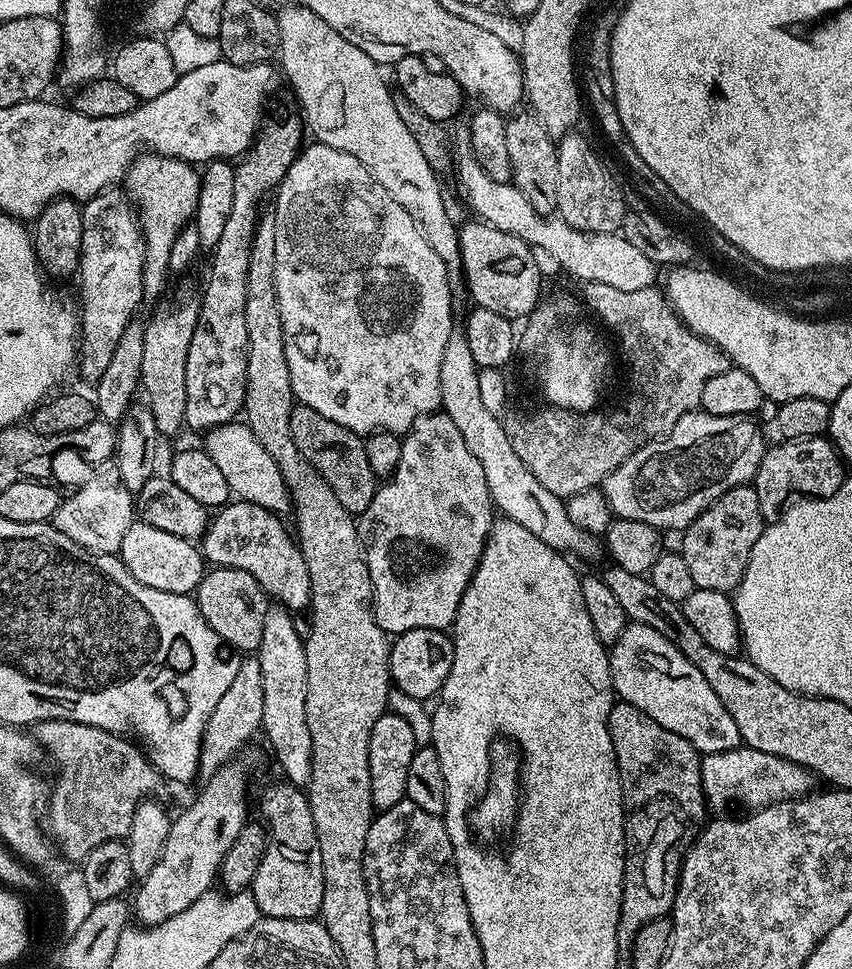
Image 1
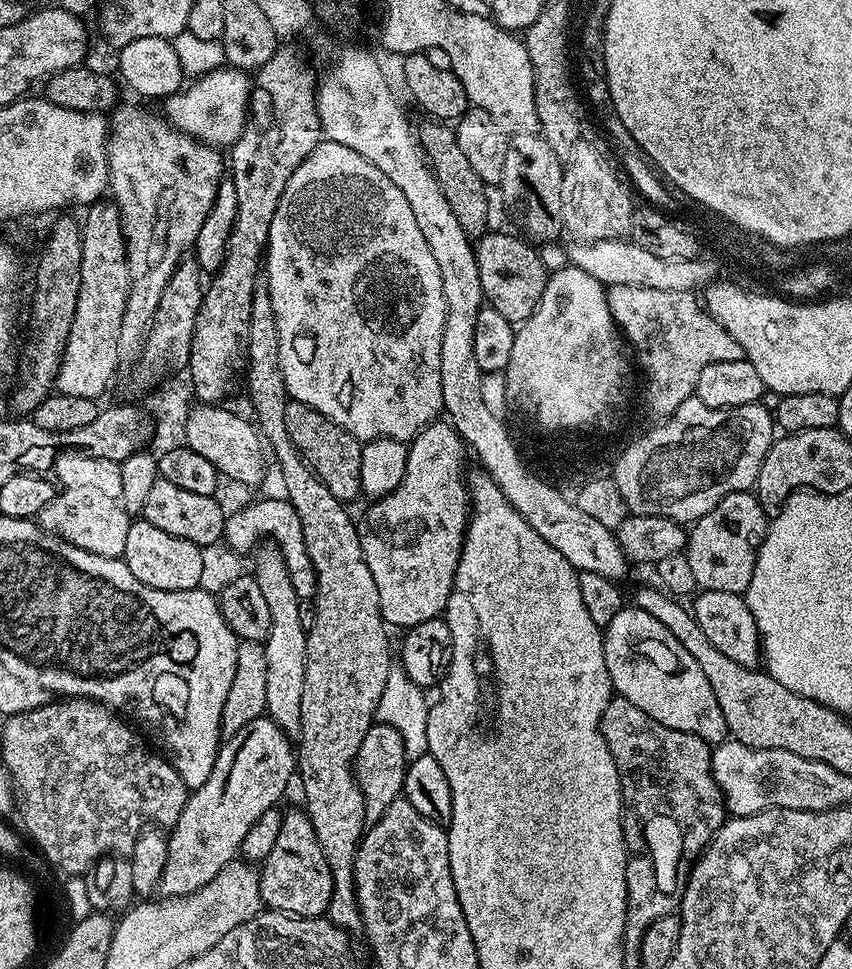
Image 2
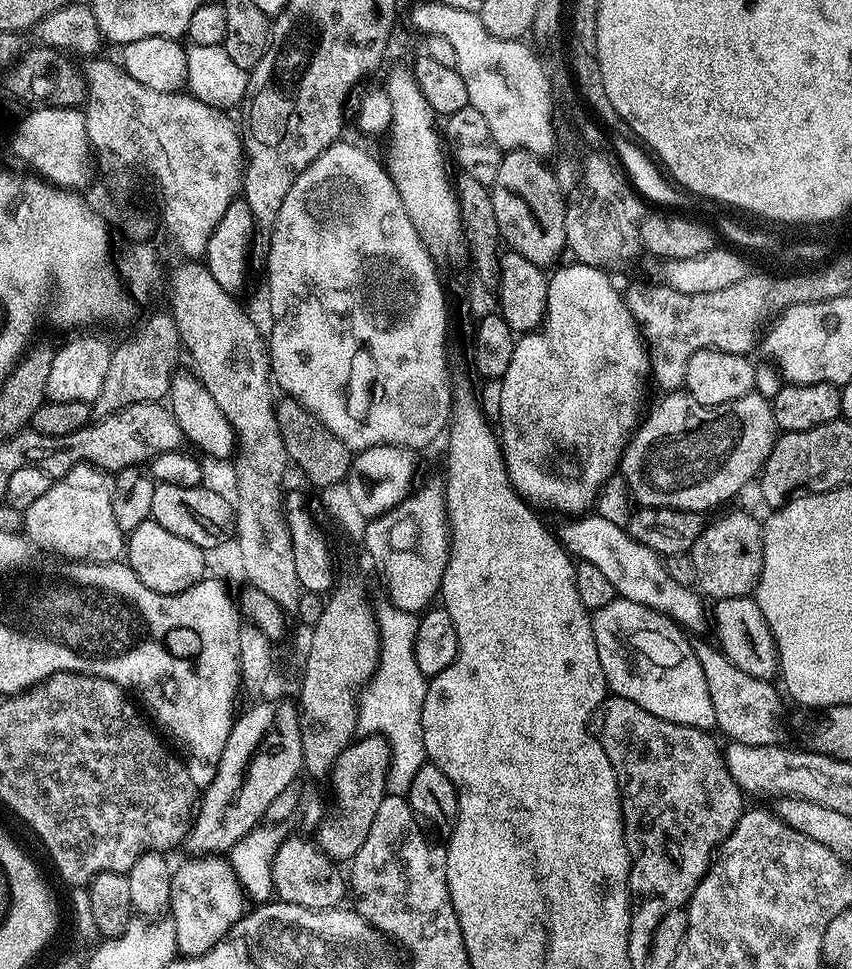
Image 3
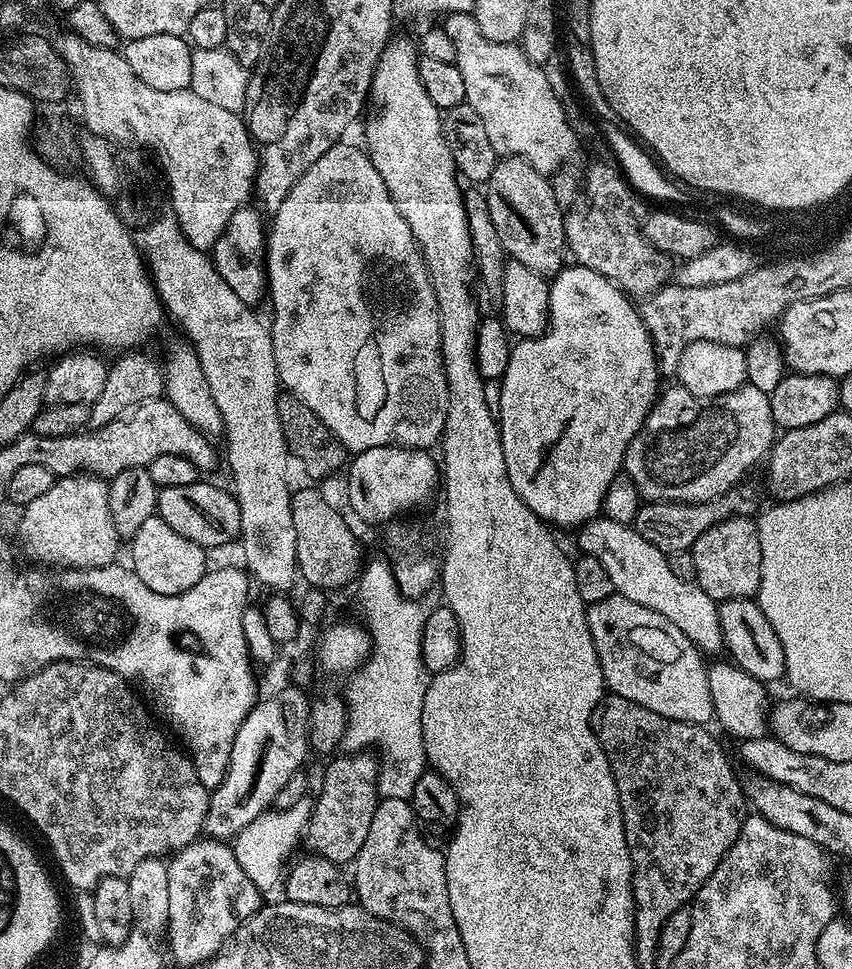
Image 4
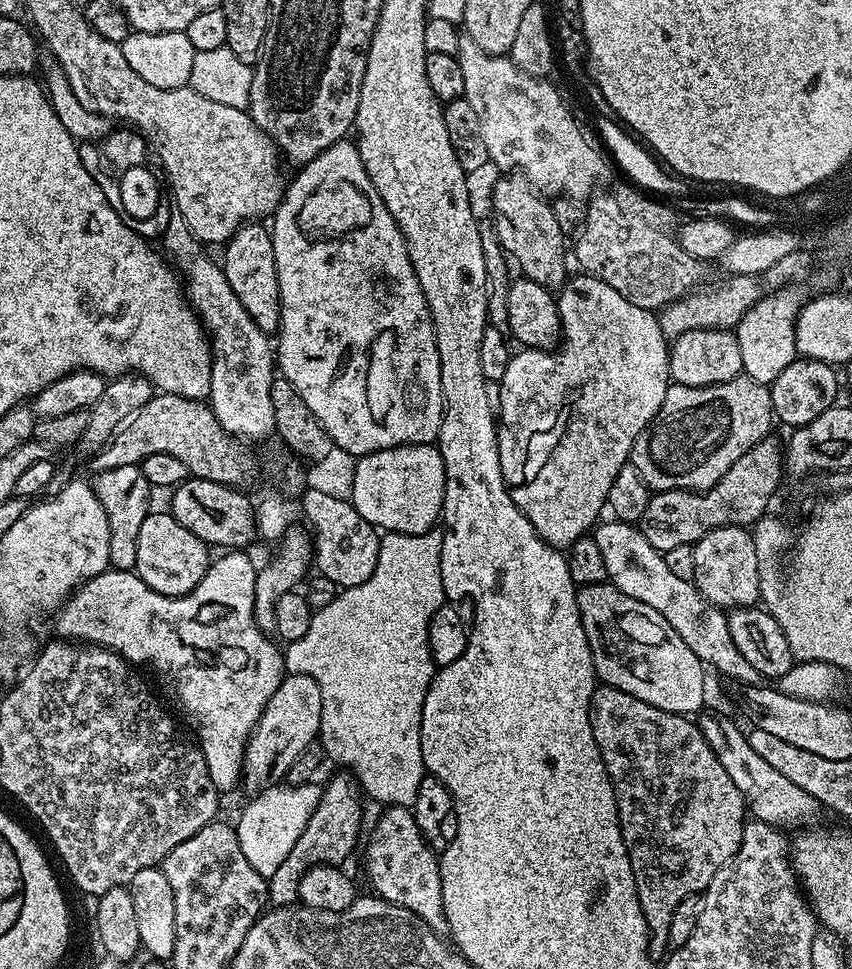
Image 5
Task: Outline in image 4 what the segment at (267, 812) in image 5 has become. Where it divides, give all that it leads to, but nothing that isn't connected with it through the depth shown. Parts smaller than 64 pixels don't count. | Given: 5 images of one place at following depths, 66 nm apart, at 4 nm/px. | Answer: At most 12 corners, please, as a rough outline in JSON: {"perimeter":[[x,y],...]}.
{"perimeter":[[313,801],[263,812],[234,837],[261,894],[277,887]]}

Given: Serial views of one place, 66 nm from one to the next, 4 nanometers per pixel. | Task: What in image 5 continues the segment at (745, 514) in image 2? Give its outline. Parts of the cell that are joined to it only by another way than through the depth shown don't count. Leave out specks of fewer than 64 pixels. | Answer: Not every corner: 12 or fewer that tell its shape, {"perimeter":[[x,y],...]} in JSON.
{"perimeter":[[747,527],[691,545],[692,580],[714,606],[760,600],[758,550]]}

